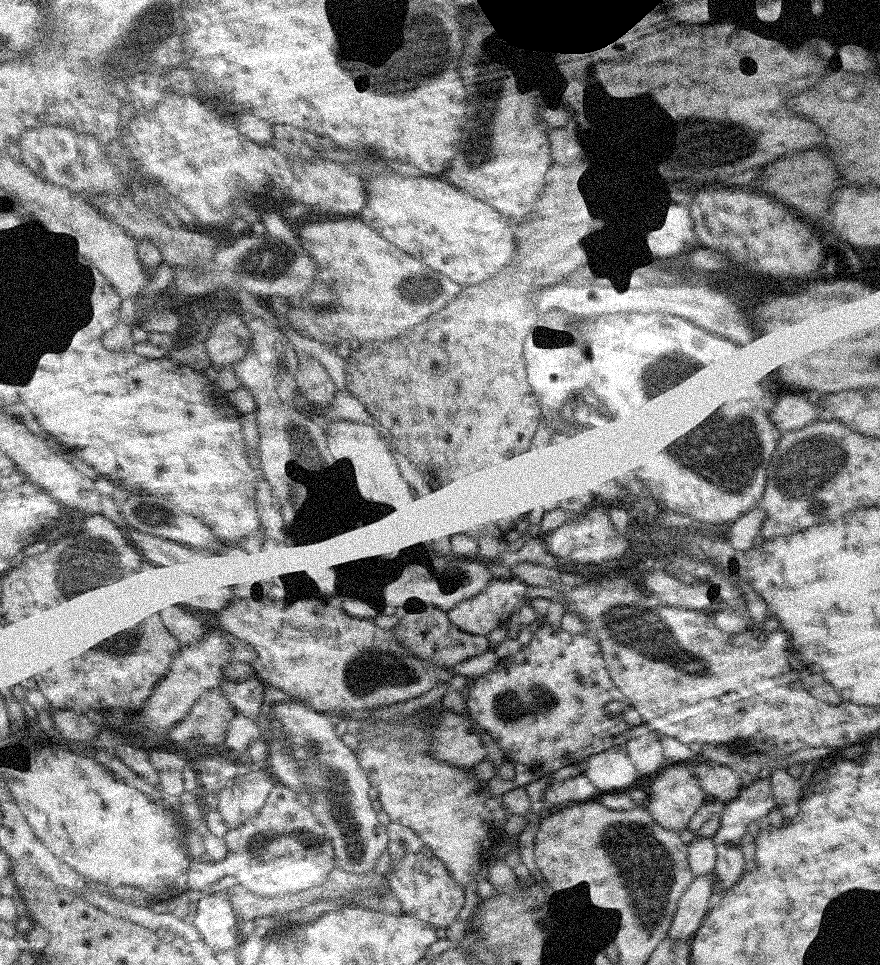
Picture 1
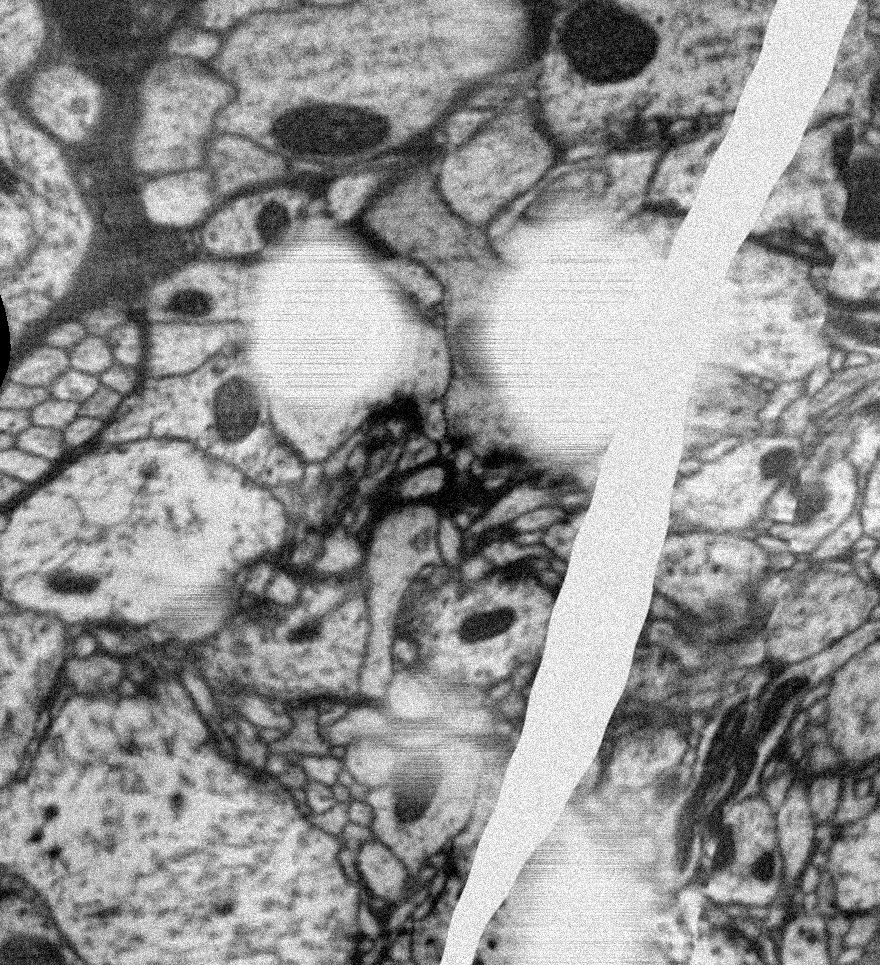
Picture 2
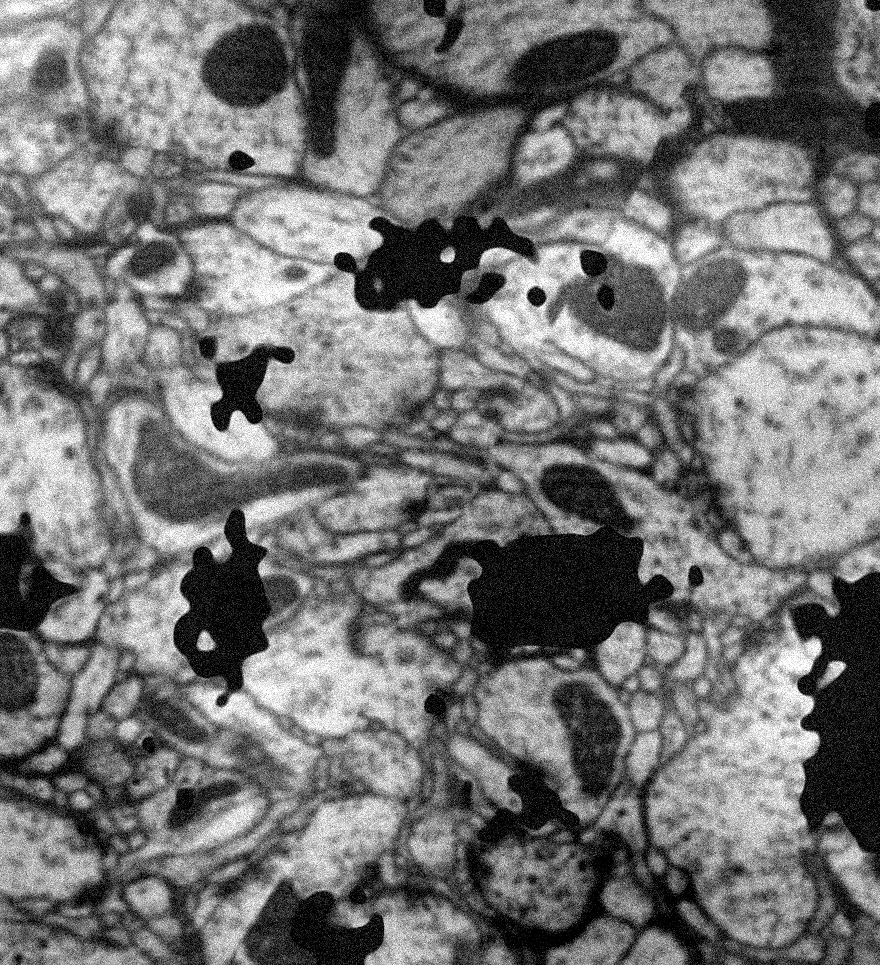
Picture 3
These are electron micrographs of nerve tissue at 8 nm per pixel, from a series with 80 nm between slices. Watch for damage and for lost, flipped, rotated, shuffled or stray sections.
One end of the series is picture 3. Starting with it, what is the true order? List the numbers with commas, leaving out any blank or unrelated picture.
3, 1, 2

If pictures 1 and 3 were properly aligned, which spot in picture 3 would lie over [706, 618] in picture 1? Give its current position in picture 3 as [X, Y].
[639, 479]

